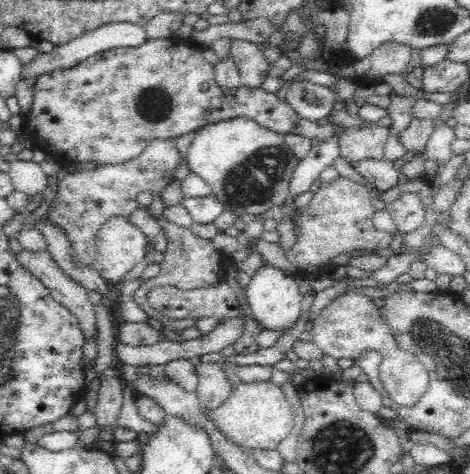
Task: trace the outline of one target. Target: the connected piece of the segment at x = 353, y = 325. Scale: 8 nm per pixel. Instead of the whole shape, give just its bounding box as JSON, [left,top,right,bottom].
[311,293,429,407]

